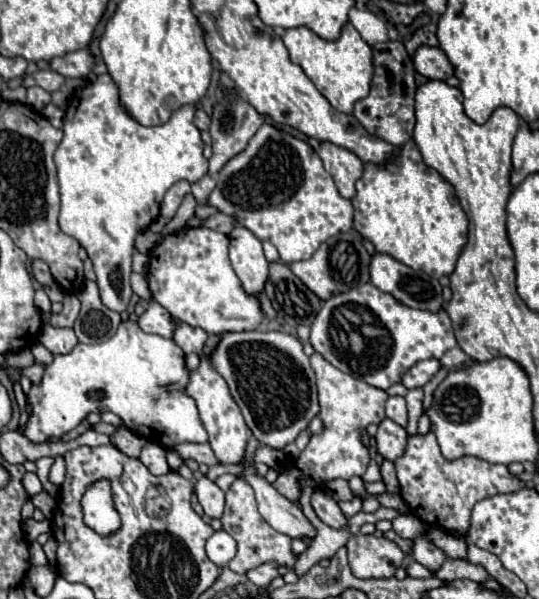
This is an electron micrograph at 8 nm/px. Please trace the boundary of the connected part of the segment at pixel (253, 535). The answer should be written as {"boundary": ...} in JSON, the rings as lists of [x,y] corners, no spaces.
{"boundary":[[[235,479],[231,489],[227,491],[227,505],[225,505],[225,513],[221,517],[223,529],[237,541],[237,555],[229,561],[229,569],[235,573],[247,573],[249,569],[255,569],[257,565],[263,565],[267,561],[277,563],[277,565],[285,565],[285,567],[293,567],[297,561],[297,555],[291,549],[291,539],[285,537],[283,533],[275,531],[257,511],[257,501],[253,495],[253,489],[243,481],[243,479]]]}

